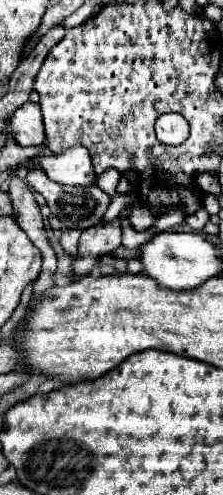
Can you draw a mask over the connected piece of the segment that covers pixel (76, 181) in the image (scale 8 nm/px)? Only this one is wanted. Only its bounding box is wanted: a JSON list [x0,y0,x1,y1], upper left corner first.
[40,146,96,186]

